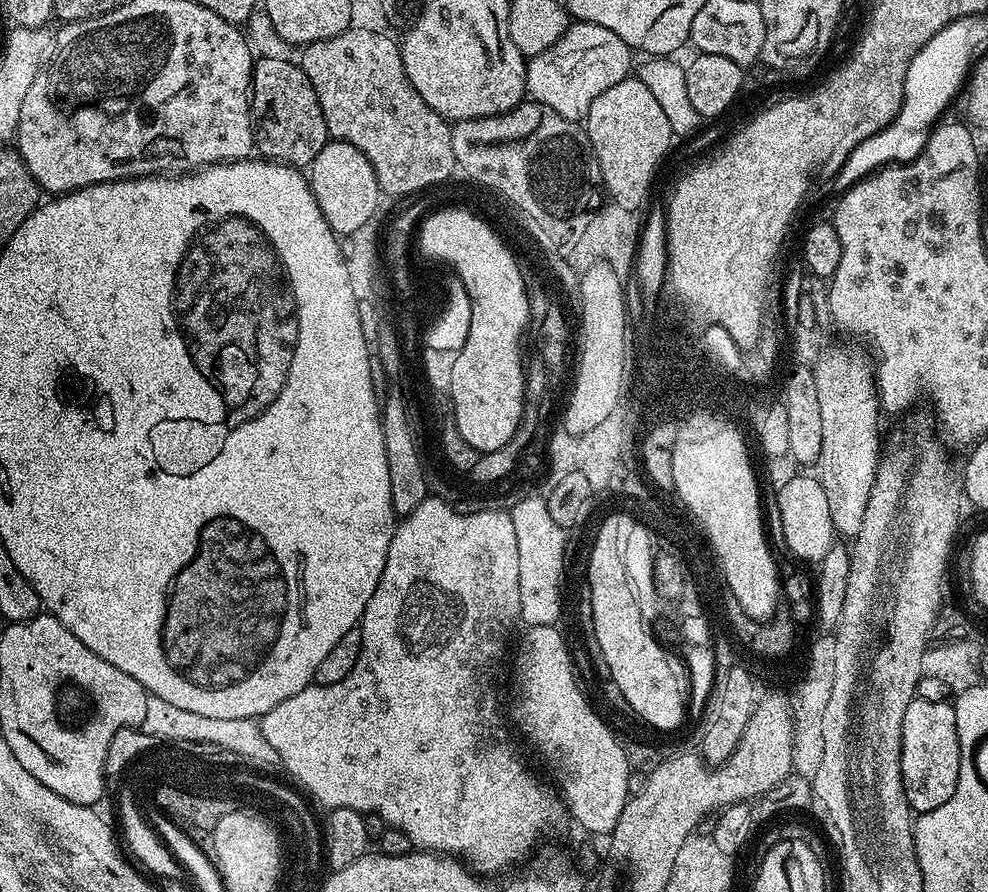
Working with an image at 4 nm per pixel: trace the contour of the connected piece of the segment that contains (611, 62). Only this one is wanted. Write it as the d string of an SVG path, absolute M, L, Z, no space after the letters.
M569 23L564 36L558 38L554 46L527 61L527 95L535 103L558 110L562 118L587 121L594 98L598 98L598 94L606 94L610 86L618 86L618 82L629 79L632 56L633 49L628 48L626 42L614 34L614 30L606 30L606 26L597 24Z

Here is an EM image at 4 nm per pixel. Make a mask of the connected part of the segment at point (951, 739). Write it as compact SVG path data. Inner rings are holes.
M913 698L902 714L902 782L913 813L938 810L958 786L960 743L955 707L948 700L926 702Z

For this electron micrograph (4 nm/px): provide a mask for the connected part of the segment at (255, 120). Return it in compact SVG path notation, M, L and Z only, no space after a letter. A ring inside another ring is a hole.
M268 56L257 59L252 65L250 107L255 147L261 157L273 162L307 169L330 139L318 94L299 66L282 67L282 61Z

